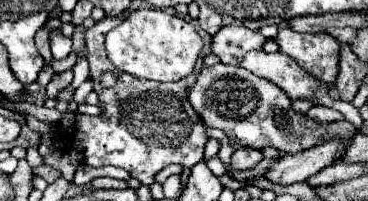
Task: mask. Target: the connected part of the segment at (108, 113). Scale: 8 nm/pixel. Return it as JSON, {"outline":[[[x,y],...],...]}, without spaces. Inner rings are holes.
{"outline":[[[107,17],[99,23],[95,23],[91,29],[85,29],[85,51],[87,61],[91,65],[91,79],[95,83],[95,91],[99,93],[103,113],[99,117],[91,115],[77,115],[75,129],[71,131],[71,137],[61,137],[63,151],[69,149],[85,149],[85,163],[91,167],[103,167],[113,165],[121,167],[131,173],[131,177],[139,179],[141,185],[151,185],[153,175],[161,169],[165,169],[171,163],[179,163],[183,167],[193,167],[199,159],[203,159],[203,147],[207,143],[205,127],[201,123],[201,117],[193,111],[193,107],[187,101],[185,89],[189,89],[199,75],[199,69],[203,67],[204,58],[211,53],[212,36],[202,29],[197,32],[203,37],[204,46],[199,54],[195,71],[181,79],[171,83],[159,83],[149,79],[139,79],[133,75],[127,75],[123,71],[117,71],[111,67],[111,61],[107,59],[103,37],[107,35],[107,27],[117,27],[121,21],[118,17]],[[105,71],[111,71],[117,75],[117,83],[113,87],[101,85],[101,75]]]}

